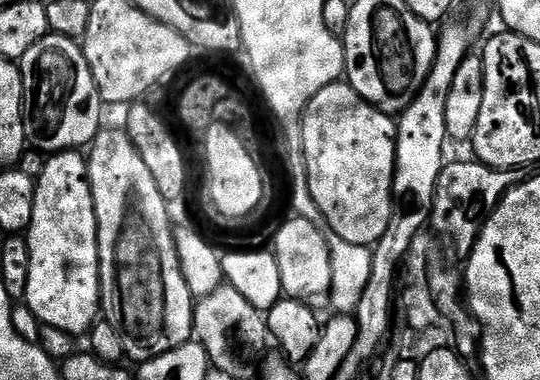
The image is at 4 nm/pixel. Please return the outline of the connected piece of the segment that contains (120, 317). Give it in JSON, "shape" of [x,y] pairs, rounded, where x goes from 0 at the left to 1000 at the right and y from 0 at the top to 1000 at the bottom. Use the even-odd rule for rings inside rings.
{"shape":[[[185,339],[181,358],[169,371],[169,382],[157,405],[161,421],[161,471],[172,505],[172,537],[176,539],[176,566],[180,568],[180,621],[183,624],[183,768],[187,776],[187,816],[194,829],[194,842],[217,863],[217,874],[228,897],[228,926],[237,945],[244,942],[250,958],[263,958],[328,916],[335,905],[356,897],[361,863],[361,795],[350,768],[350,747],[335,716],[335,684],[328,663],[324,639],[326,597],[317,595],[319,555],[309,550],[306,526],[298,516],[298,503],[291,495],[291,482],[283,476],[283,453],[276,453],[276,439],[269,434],[269,421],[254,400],[246,368],[237,358],[233,339],[198,342]]]}

